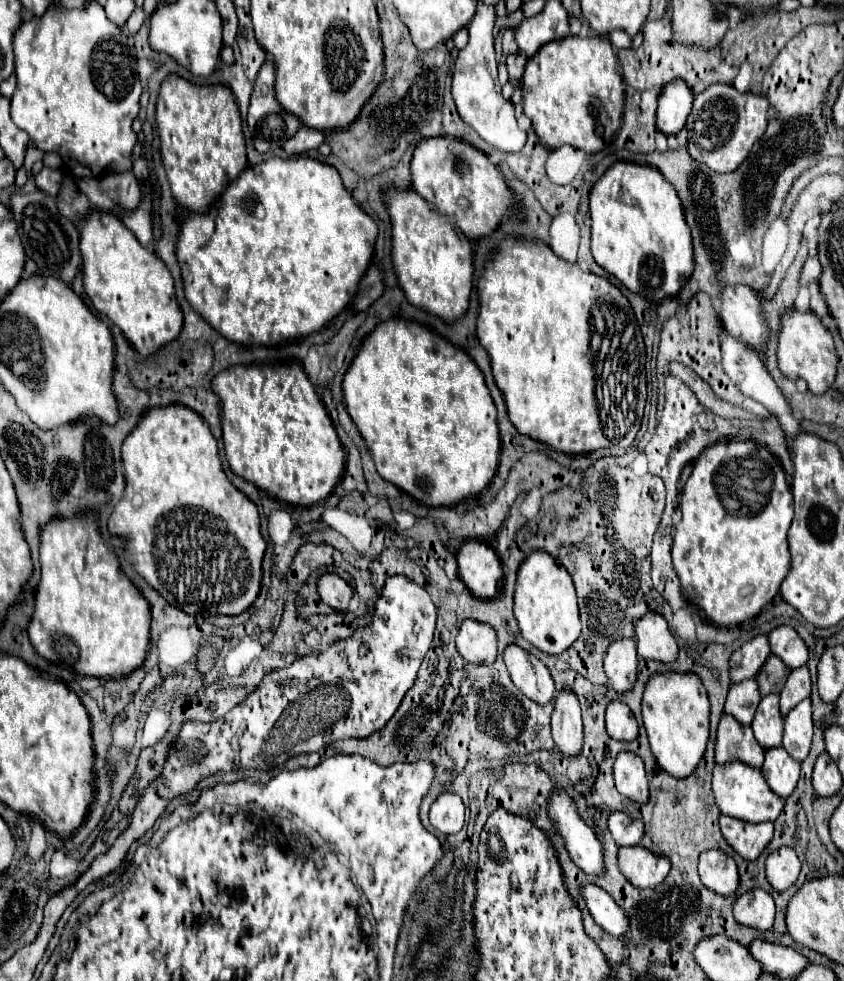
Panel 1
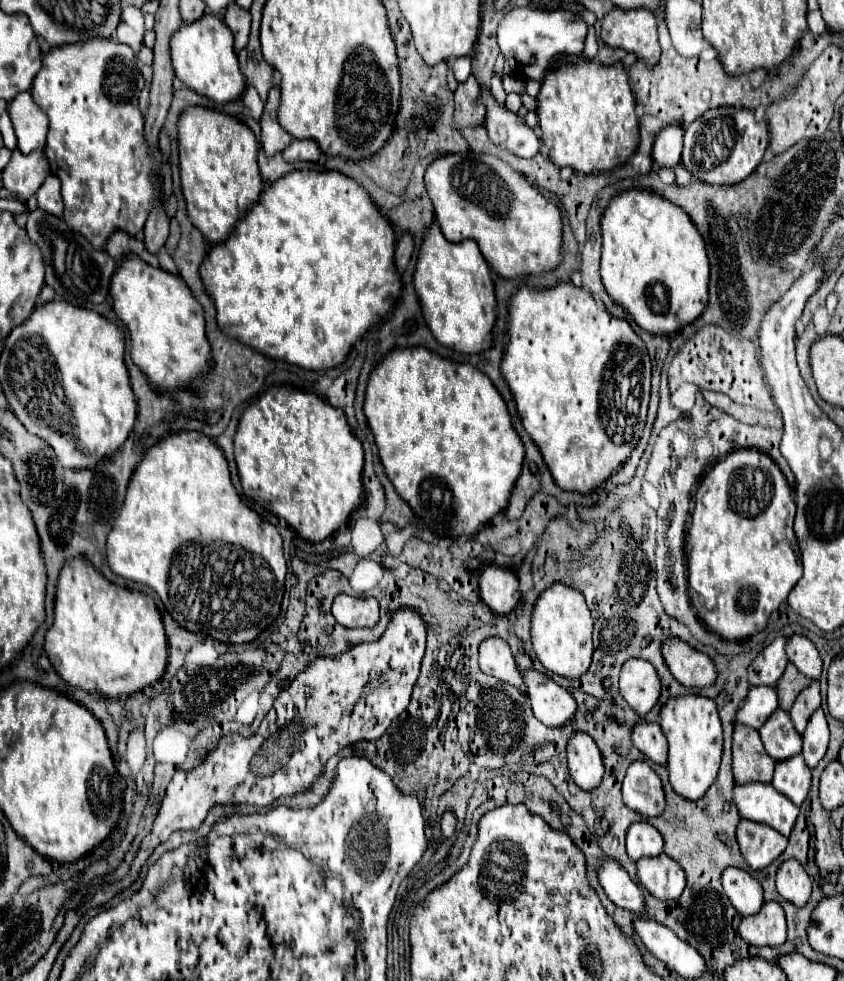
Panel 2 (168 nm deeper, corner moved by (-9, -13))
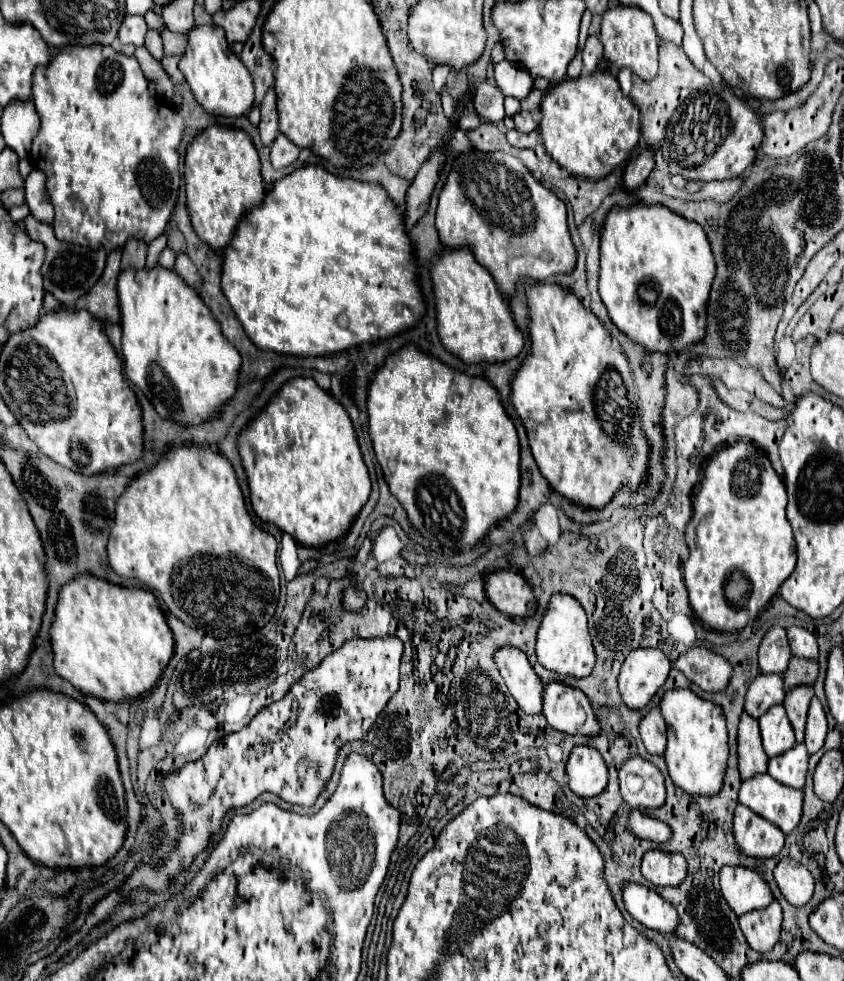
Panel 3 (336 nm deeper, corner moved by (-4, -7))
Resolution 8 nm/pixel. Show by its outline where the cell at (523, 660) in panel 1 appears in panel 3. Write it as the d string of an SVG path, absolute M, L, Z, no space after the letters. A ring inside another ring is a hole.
M559 681L543 685L543 715L549 727L555 727L567 735L599 733L599 725L587 695Z

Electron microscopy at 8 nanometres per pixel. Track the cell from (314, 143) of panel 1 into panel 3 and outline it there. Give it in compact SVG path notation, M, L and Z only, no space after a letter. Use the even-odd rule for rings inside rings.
M279 135L273 145L271 145L271 165L275 169L281 169L281 167L287 167L291 163L295 163L299 157L299 147L293 145L287 137Z

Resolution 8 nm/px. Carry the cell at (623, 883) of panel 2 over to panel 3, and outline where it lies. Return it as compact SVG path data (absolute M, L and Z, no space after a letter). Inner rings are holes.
M623 881L621 897L631 917L643 923L645 927L663 931L663 933L675 931L679 923L679 915L675 913L675 907L669 905L665 899L661 899L655 891L643 885L637 885L633 881Z

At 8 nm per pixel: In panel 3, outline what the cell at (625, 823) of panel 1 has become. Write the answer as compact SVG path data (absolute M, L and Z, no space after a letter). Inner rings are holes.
M637 809L631 811L627 827L629 827L629 833L633 837L649 839L649 841L655 841L655 843L669 841L669 837L671 837L671 829L665 823L661 823L659 819L649 817L649 815L645 815L645 813L637 811Z

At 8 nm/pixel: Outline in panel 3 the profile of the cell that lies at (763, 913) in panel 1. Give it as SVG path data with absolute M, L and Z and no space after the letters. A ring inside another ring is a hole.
M773 899L771 905L767 905L765 909L755 909L739 917L739 927L751 949L765 953L771 951L779 941L781 921L783 921L781 905L777 899Z

